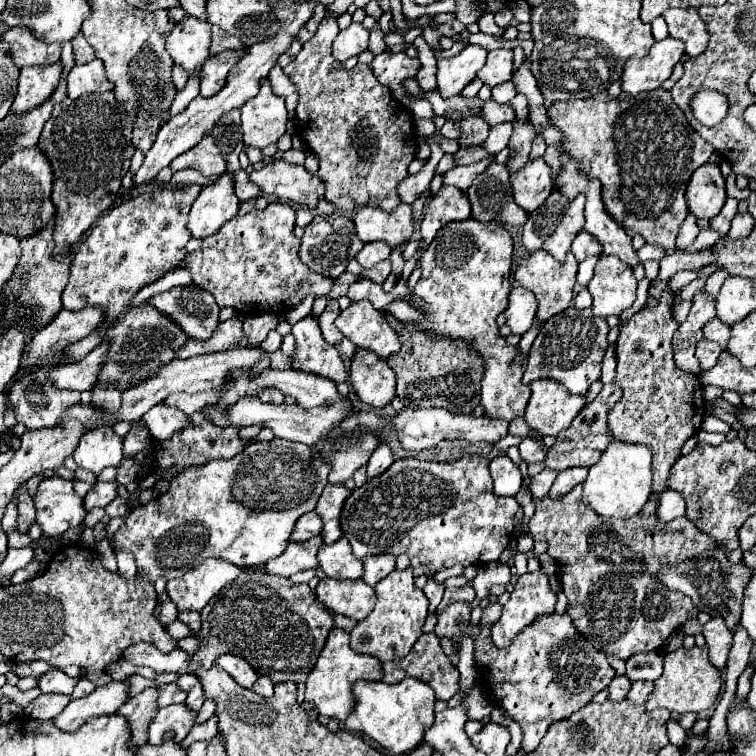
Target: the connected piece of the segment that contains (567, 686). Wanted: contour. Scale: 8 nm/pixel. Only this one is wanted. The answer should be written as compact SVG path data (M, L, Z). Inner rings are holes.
M552 613L538 617L506 649L492 645L488 627L480 629L478 625L470 625L462 635L474 637L474 659L486 679L484 691L494 703L500 703L500 707L520 723L524 733L522 749L526 753L538 747L550 723L568 719L574 711L590 703L592 695L602 691L616 675L602 651L578 635L568 615Z

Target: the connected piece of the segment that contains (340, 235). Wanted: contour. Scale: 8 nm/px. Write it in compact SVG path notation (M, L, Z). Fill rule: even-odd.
M320 215L320 217L314 217L310 225L304 227L300 259L312 271L316 271L324 277L336 279L340 273L344 273L348 261L354 259L362 247L364 247L364 243L358 239L352 219L348 219L344 215Z

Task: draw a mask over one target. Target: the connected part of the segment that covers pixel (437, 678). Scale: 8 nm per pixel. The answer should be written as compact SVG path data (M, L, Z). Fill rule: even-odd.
M434 633L420 635L418 641L414 643L414 647L410 649L410 653L406 657L394 659L394 661L386 661L382 667L384 667L384 679L382 681L386 681L386 683L398 683L404 677L416 677L416 679L428 683L436 691L436 699L440 699L440 701L448 701L460 689L460 673L448 661L448 657L444 655L442 647L440 647L440 641L438 641L438 637Z

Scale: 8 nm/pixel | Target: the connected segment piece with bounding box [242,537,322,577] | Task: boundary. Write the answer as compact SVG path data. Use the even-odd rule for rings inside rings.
M314 537L308 539L304 543L288 543L286 551L274 559L270 559L270 563L264 563L258 569L244 569L244 573L254 573L254 571L264 571L264 573L272 573L272 575L282 575L282 577L290 577L292 573L304 571L304 569L316 569L318 567L318 559L316 553L322 545L322 537Z

